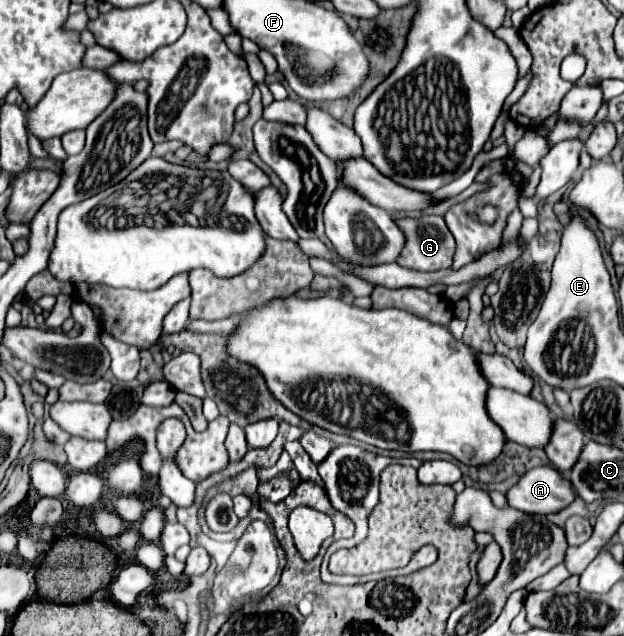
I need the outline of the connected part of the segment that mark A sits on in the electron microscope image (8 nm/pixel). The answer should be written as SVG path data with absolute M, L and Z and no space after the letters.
M534 467L526 471L516 485L506 491L510 507L524 513L548 515L564 509L574 499L570 481L554 467Z

